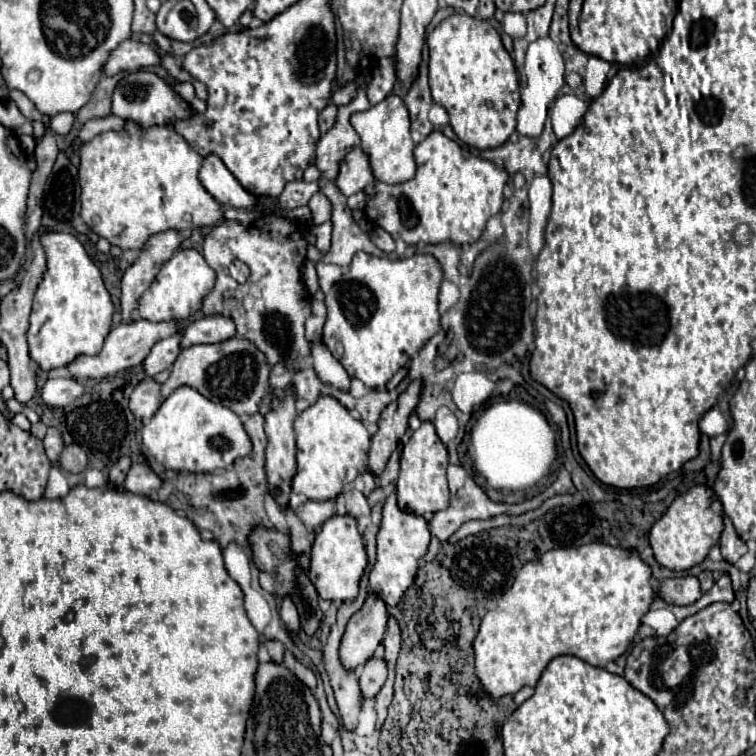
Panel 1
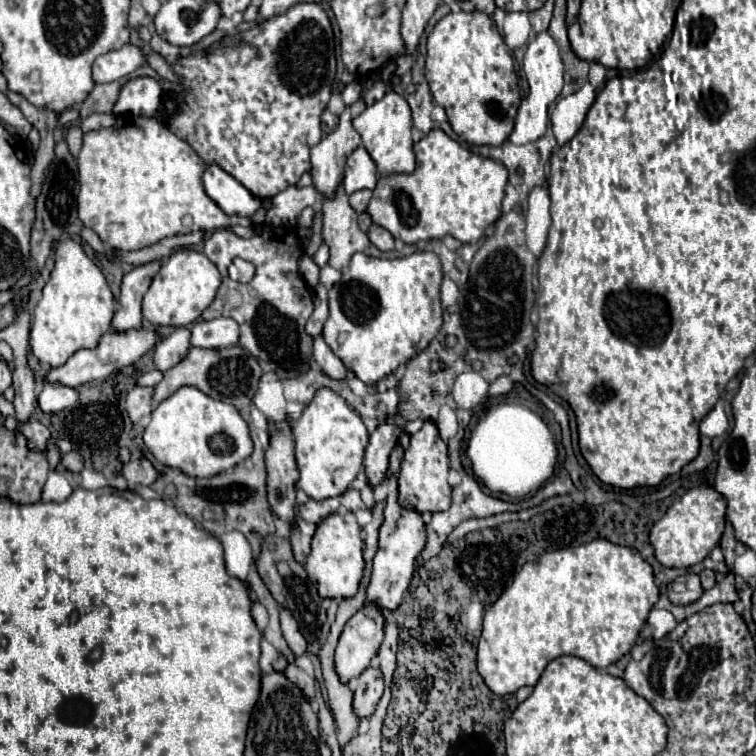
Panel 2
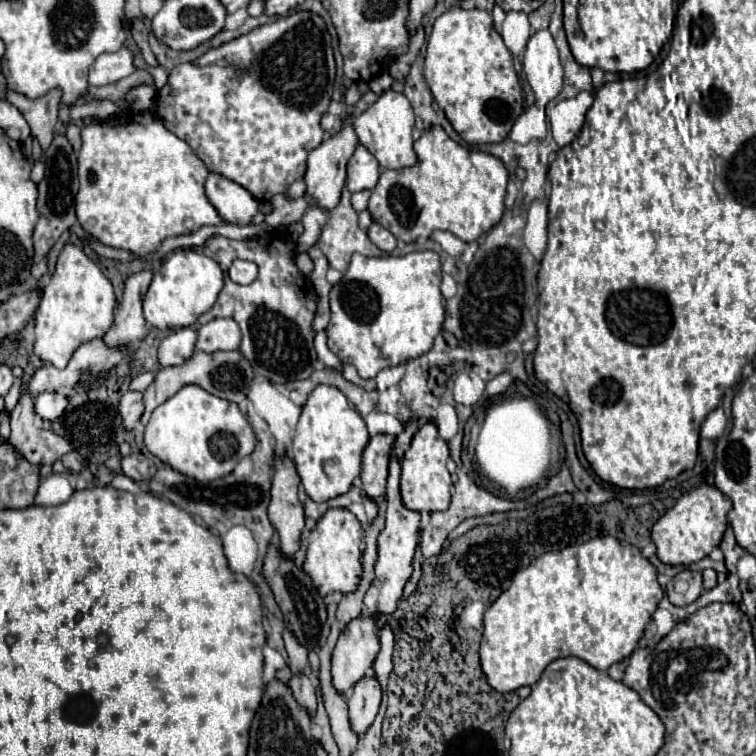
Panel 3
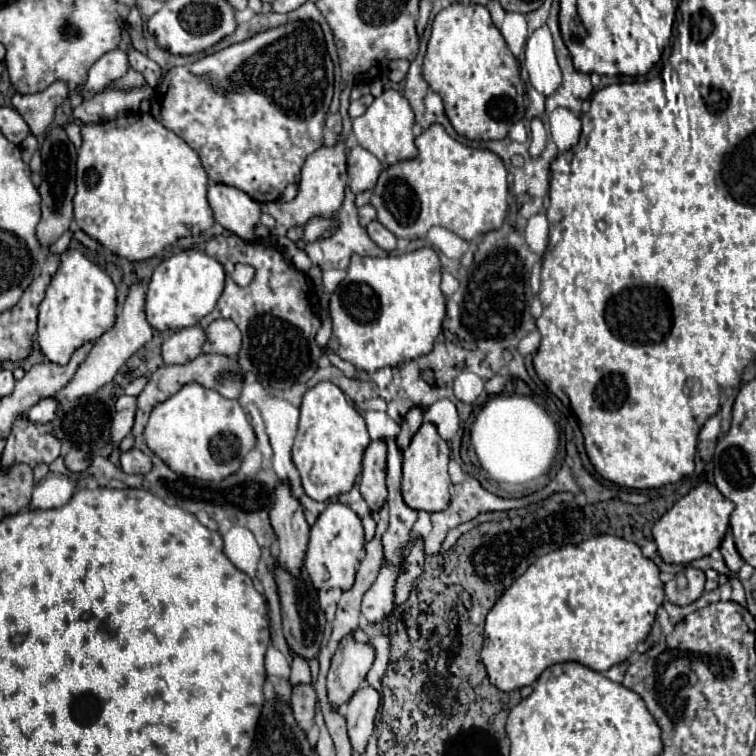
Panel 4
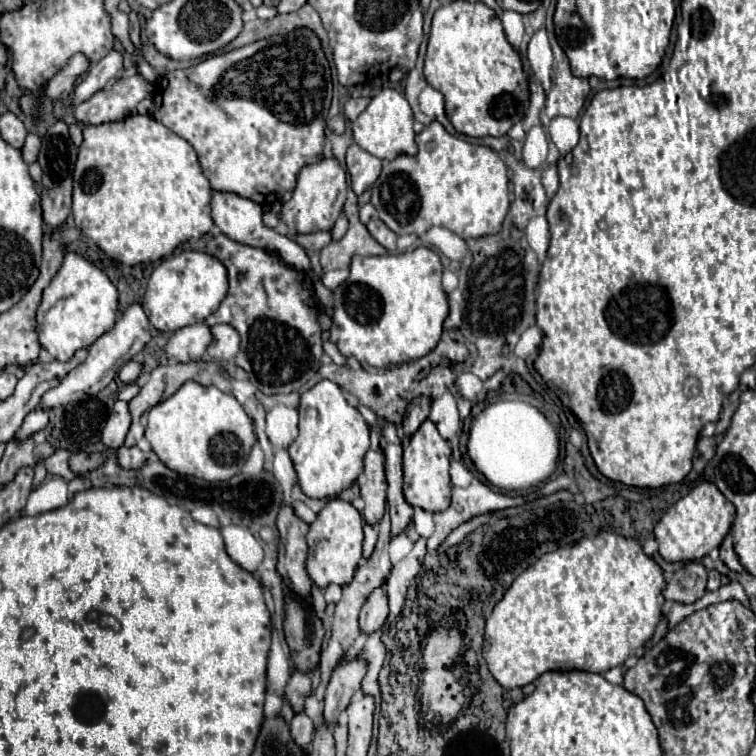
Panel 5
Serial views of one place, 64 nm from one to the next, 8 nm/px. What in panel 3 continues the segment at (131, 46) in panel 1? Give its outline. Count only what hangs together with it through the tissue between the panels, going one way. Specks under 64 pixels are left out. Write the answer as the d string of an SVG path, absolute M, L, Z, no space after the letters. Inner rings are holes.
M120 48L118 52L100 54L96 58L96 62L92 64L90 74L88 74L88 84L94 88L106 86L106 84L118 82L120 78L124 78L132 72L134 72L132 52L128 48Z

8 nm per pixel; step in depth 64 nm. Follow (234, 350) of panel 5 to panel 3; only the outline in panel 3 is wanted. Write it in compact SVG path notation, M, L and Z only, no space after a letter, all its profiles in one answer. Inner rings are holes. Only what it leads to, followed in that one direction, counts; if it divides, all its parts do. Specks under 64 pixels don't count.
M216 318L198 330L196 350L208 354L218 350L238 350L240 340L240 328L232 318Z

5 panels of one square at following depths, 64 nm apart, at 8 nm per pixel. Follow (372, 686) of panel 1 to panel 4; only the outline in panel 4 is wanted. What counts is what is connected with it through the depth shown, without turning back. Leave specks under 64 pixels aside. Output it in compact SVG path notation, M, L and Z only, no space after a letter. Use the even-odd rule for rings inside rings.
M364 686L356 690L356 694L350 698L346 706L346 722L348 722L348 734L352 752L362 754L366 750L368 738L374 730L374 716L378 712L380 696L374 688Z

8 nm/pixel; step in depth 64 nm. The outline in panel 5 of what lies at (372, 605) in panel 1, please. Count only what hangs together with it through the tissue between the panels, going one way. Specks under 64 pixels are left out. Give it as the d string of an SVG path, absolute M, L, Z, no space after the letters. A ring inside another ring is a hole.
M354 658L354 660L350 660L350 662L346 662L344 666L340 664L340 666L332 672L332 678L330 678L330 682L328 682L326 696L324 696L324 724L326 724L326 726L336 724L340 712L346 710L346 706L348 706L350 700L352 700L352 696L360 690L360 682L362 682L364 674L366 674L366 662L364 662L362 658Z

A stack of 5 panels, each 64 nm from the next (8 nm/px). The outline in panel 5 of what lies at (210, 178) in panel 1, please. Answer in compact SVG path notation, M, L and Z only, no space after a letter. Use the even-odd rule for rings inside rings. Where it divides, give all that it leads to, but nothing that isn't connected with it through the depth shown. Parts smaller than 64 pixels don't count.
M214 192L212 194L212 220L214 224L234 242L238 244L246 244L246 246L254 246L254 248L262 248L268 250L272 254L278 254L288 266L294 266L296 270L308 272L310 270L310 260L304 252L304 248L300 244L296 244L292 238L278 234L274 228L266 228L266 224L262 222L262 208L260 204L242 198L238 194L222 194L222 192Z

